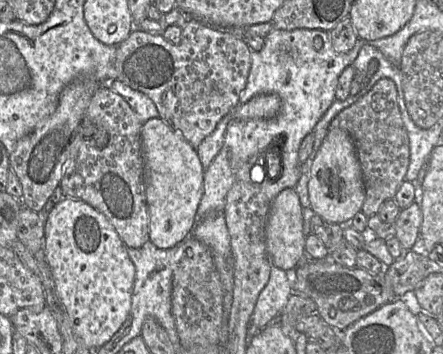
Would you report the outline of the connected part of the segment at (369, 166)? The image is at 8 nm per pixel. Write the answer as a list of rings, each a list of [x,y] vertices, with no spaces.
[[[380,79],[362,98],[339,112],[331,121],[329,128],[341,128],[351,137],[361,165],[365,186],[365,200],[361,212],[367,217],[378,214],[381,205],[388,199],[394,199],[401,184],[406,180],[410,163],[410,142],[404,125],[396,84],[392,79]]]

